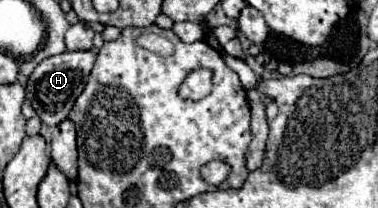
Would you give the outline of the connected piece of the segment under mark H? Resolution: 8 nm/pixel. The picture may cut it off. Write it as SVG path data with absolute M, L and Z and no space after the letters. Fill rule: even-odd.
M83 50L83 52L63 52L57 56L49 56L41 64L37 64L33 74L27 78L25 96L43 124L57 126L69 116L77 96L83 92L83 86L87 84L93 62L95 62L95 54L91 50Z

